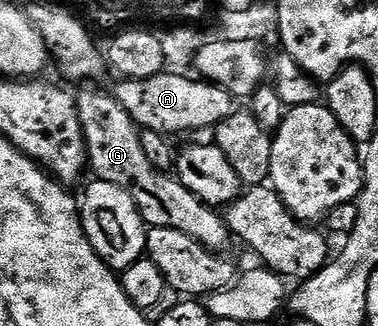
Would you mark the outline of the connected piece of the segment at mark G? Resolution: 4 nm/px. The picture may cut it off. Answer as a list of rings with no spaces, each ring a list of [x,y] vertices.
[[[86,85],[79,91],[82,92],[77,92],[76,106],[86,142],[88,167],[91,172],[94,170],[93,178],[120,185],[120,189],[136,201],[147,228],[176,229],[204,244],[209,251],[225,252],[225,247],[232,243],[225,218],[192,194],[173,174],[158,171],[156,165],[148,161],[148,153],[144,153],[142,144],[142,131],[132,117],[128,117],[124,105],[120,105],[109,90],[101,91],[98,85]]]

